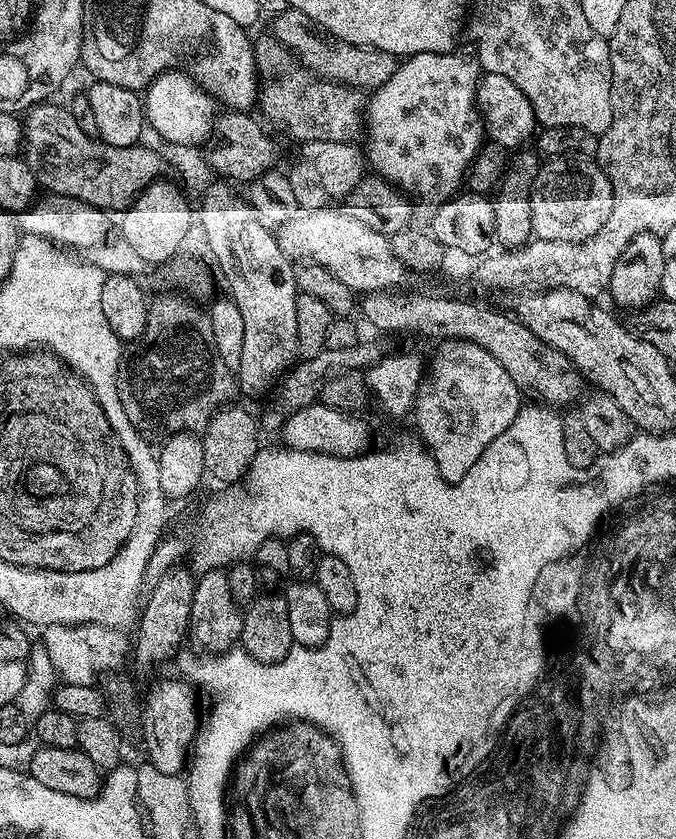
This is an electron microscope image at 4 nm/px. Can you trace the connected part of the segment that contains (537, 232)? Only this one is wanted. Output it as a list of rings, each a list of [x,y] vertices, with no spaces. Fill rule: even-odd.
[[[588,158],[560,159],[564,160],[552,160],[549,164],[547,161],[540,165],[540,173],[530,196],[532,235],[537,240],[549,240],[552,244],[581,244],[606,226],[606,218],[610,218],[610,210],[614,206],[612,187],[599,163]]]

